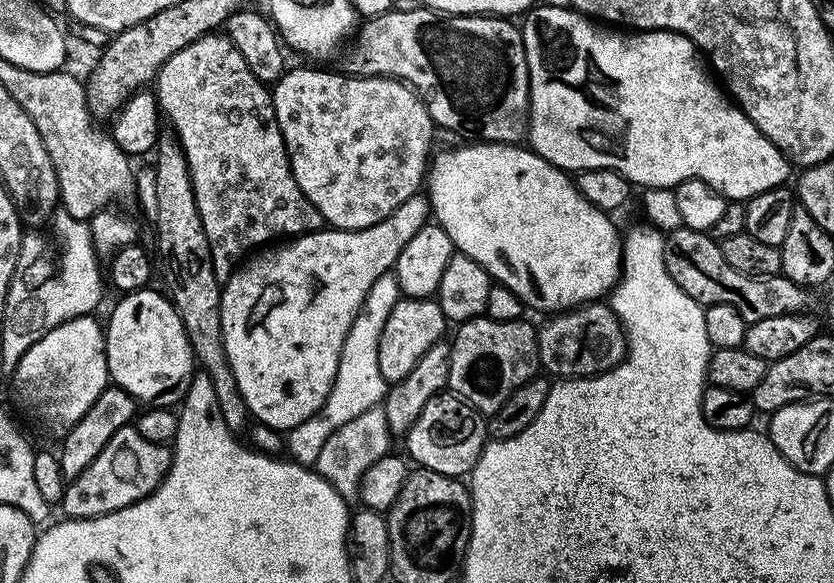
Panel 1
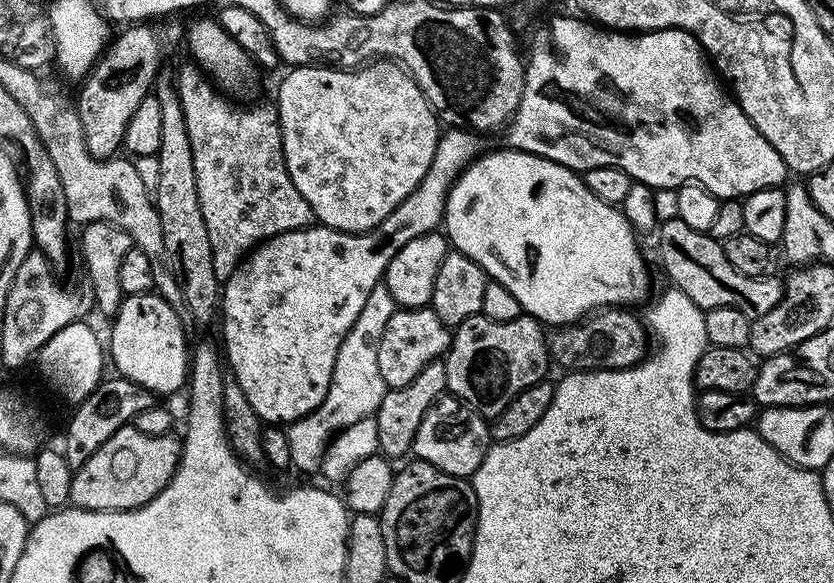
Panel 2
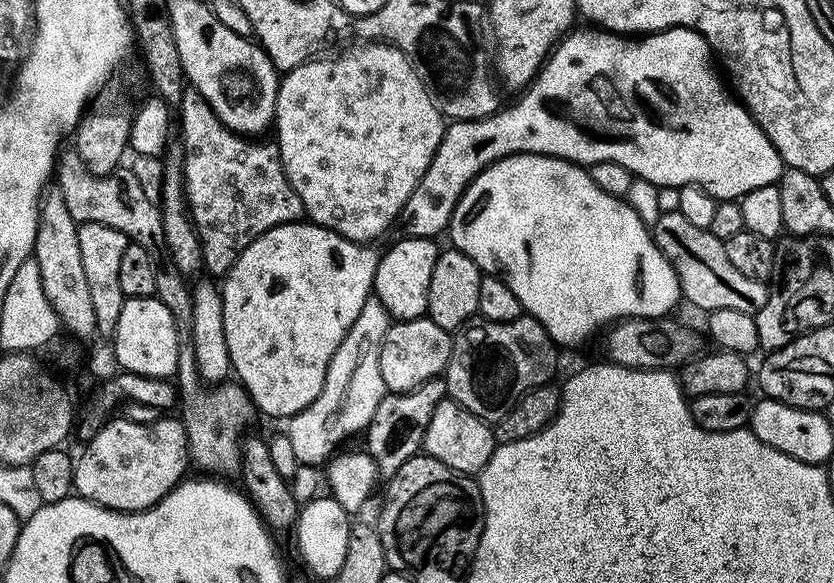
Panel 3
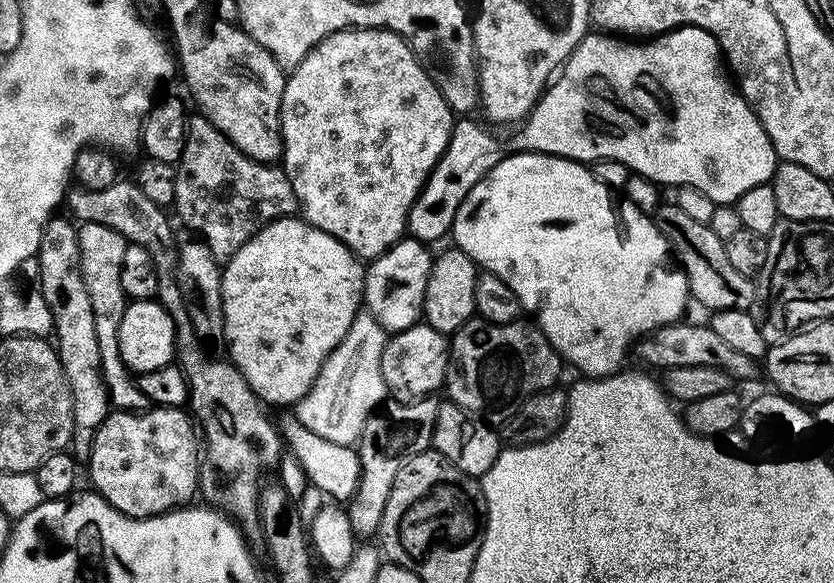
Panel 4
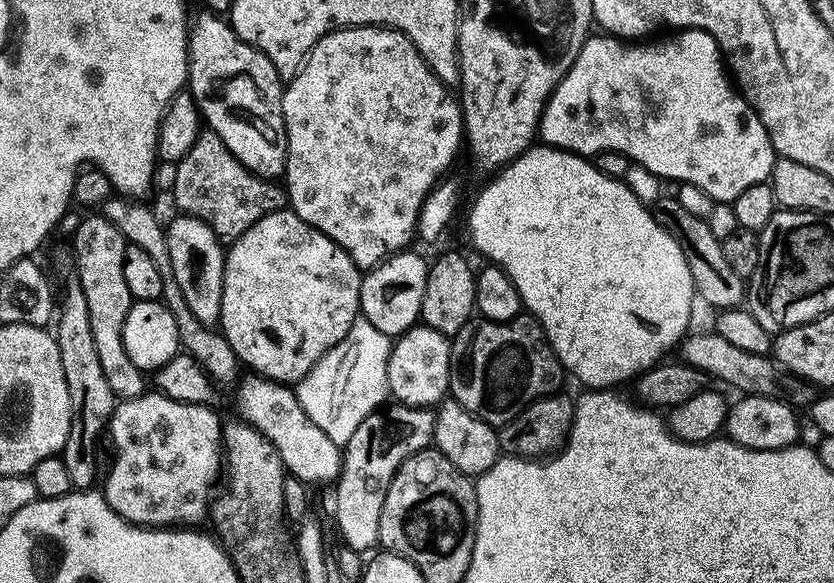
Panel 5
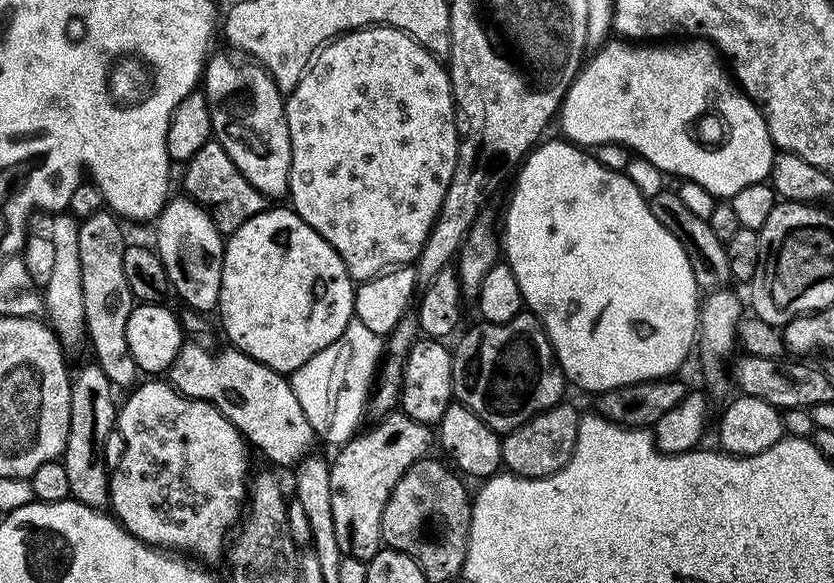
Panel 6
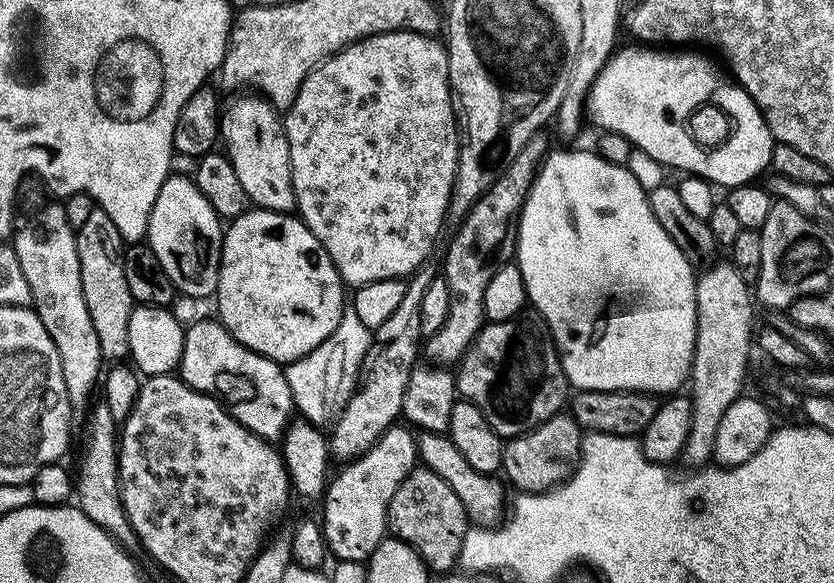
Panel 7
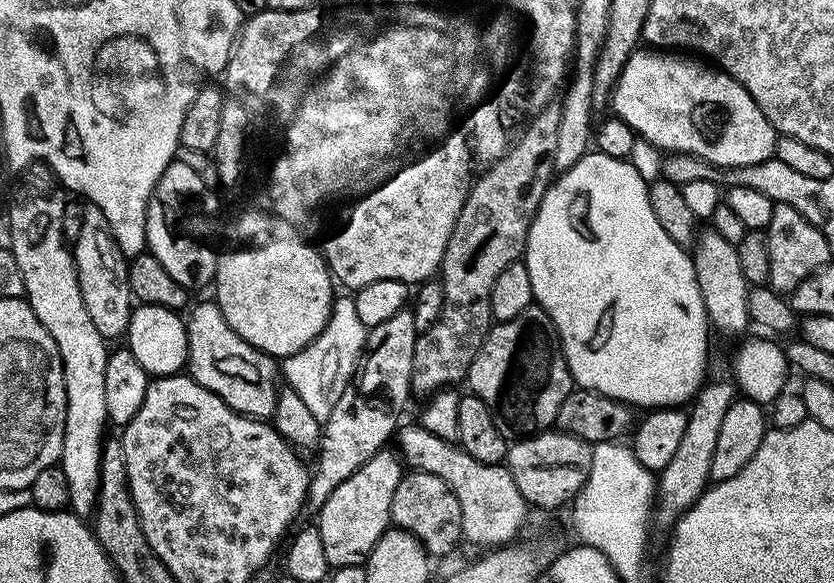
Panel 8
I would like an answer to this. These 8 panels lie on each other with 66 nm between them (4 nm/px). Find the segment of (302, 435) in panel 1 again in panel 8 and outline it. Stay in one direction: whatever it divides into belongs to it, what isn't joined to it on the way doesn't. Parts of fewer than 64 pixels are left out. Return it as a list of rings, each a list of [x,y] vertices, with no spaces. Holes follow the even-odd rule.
[[[337,295],[332,302],[332,313],[318,338],[307,344],[298,354],[285,356],[282,360],[282,376],[287,387],[294,389],[298,396],[306,402],[307,409],[314,418],[323,422],[328,419],[330,410],[338,406],[338,398],[342,398],[342,390],[352,381],[356,373],[356,364],[364,349],[366,329],[362,318],[358,318],[358,309],[354,307],[351,295]]]

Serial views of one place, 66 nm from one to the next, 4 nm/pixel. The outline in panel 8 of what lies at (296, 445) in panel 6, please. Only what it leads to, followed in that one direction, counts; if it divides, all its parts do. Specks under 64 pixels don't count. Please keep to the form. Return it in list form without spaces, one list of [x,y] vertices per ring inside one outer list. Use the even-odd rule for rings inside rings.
[[[208,298],[201,304],[194,304],[187,309],[188,316],[186,312],[187,375],[191,376],[194,382],[198,382],[198,386],[206,386],[206,390],[218,394],[218,398],[222,398],[222,402],[226,402],[226,406],[230,406],[235,412],[253,418],[271,417],[278,393],[277,361],[262,350],[250,346],[250,342],[246,342],[238,334],[234,334],[230,322],[226,322],[215,299]]]

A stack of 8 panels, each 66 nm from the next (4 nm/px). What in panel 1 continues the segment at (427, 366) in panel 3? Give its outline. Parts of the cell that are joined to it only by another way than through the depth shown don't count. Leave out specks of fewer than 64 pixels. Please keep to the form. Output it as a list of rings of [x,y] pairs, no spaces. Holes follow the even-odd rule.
[[[404,296],[390,310],[386,326],[382,326],[382,338],[378,338],[378,370],[382,370],[385,385],[391,386],[402,382],[410,370],[430,350],[430,346],[445,339],[444,331],[450,328],[450,321],[442,314],[442,306],[434,298],[414,298]]]

